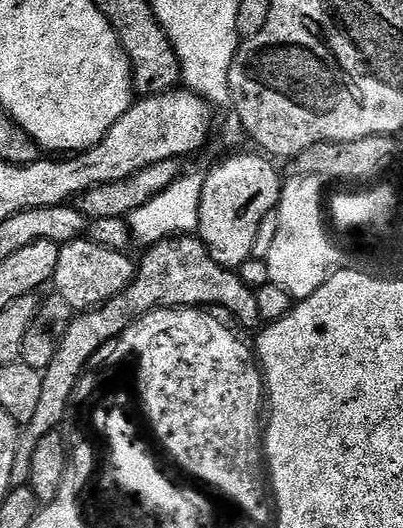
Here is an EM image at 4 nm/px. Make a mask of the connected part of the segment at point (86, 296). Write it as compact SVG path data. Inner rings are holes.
M84 236L64 242L60 245L59 256L57 258L57 272L53 279L54 293L65 300L65 304L71 306L72 311L82 312L92 310L94 306L100 306L103 302L108 302L113 296L117 296L135 279L137 269L134 261L130 262L130 257L121 252L113 252L113 248L101 248L101 244L93 244L90 237Z

